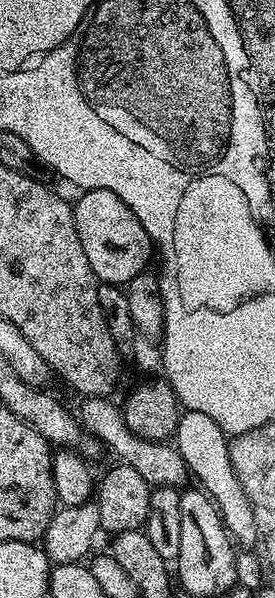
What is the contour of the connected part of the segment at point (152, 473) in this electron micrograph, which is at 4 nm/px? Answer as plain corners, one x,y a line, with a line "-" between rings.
86,397
81,402
78,411
76,409
76,418
82,427
90,435
97,437
103,448
110,450
111,447
118,454
117,458
121,462
132,465
132,469
136,469
136,473
140,473
140,477
144,477
144,481
150,484
151,488
177,487
182,489
189,484
186,482
191,482
190,471
174,445
166,441
151,442
137,435
136,432
130,431
125,423
123,412
118,407
114,408
109,398

